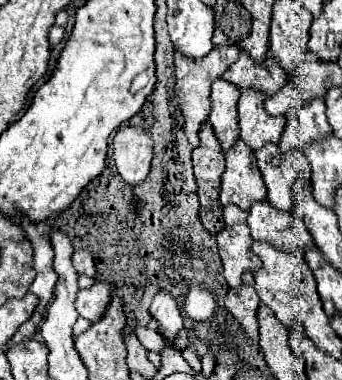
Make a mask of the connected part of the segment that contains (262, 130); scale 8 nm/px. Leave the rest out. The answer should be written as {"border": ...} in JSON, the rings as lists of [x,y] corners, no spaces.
{"border":[[[240,89],[242,95],[238,99],[238,113],[240,113],[240,137],[244,143],[250,145],[252,151],[260,149],[264,143],[272,141],[278,143],[280,135],[284,133],[286,119],[274,117],[264,111],[264,93],[256,89]]]}

